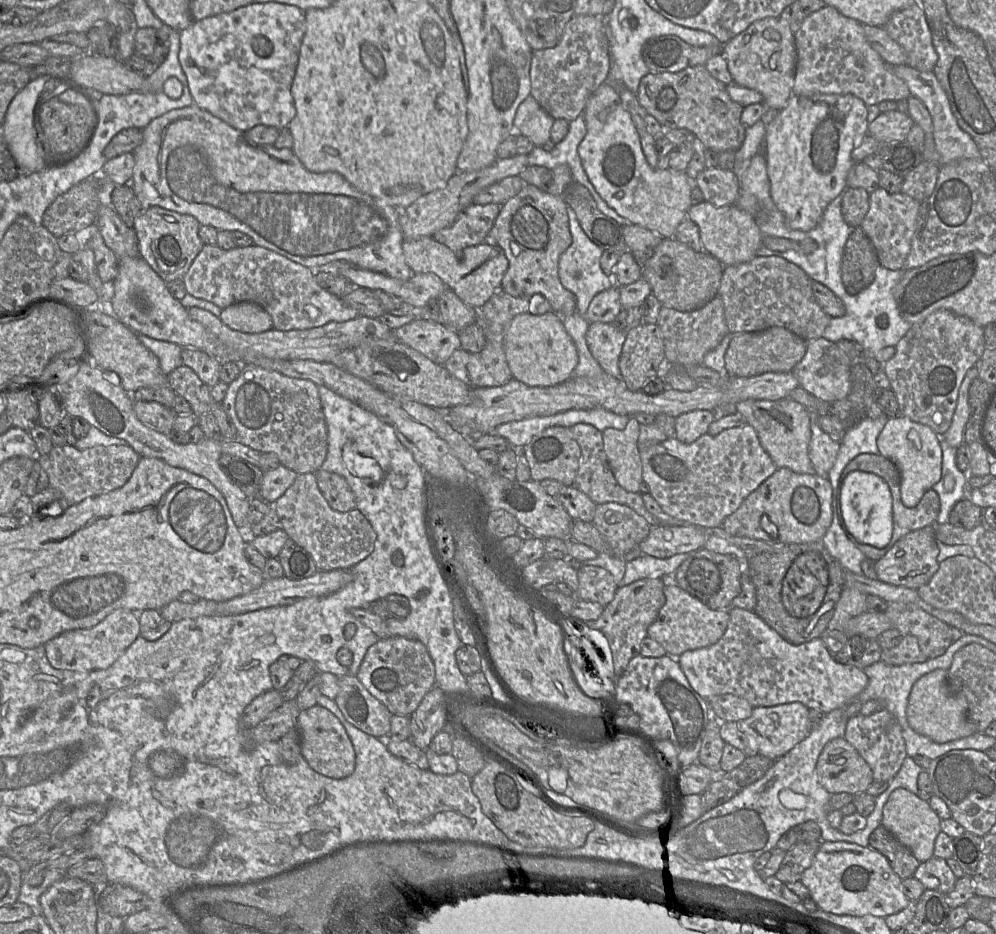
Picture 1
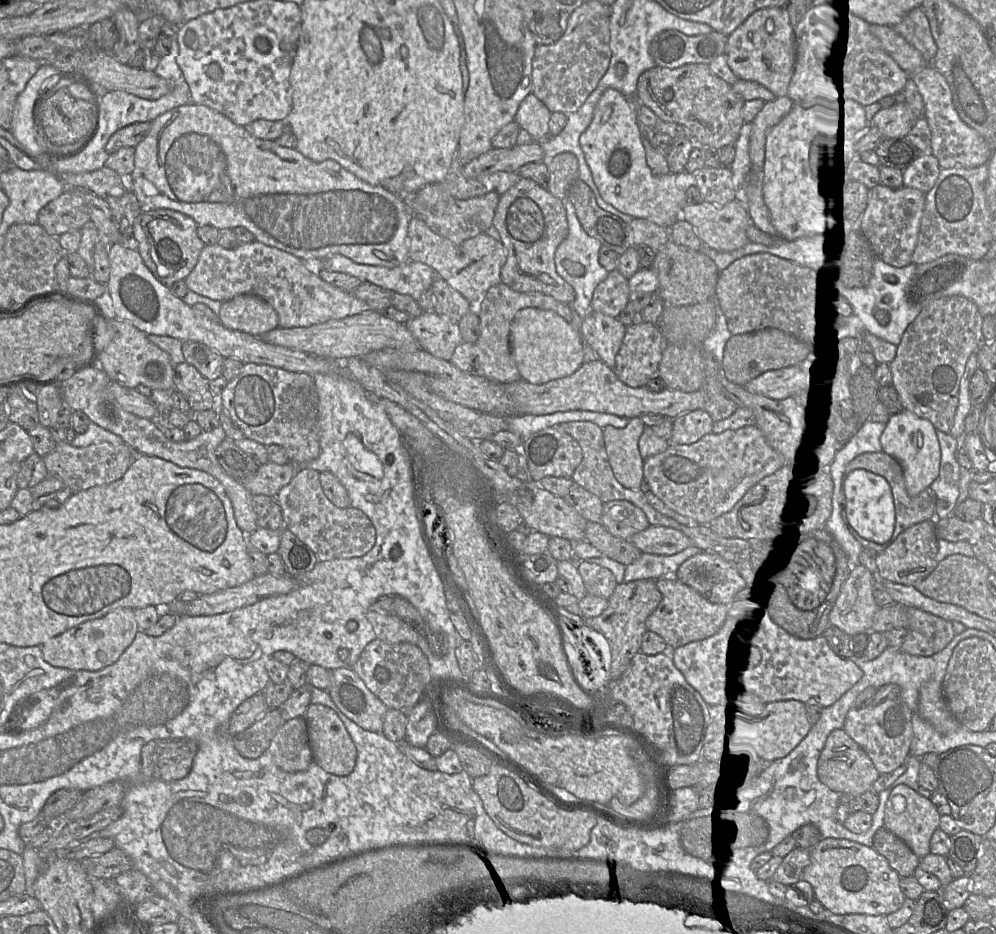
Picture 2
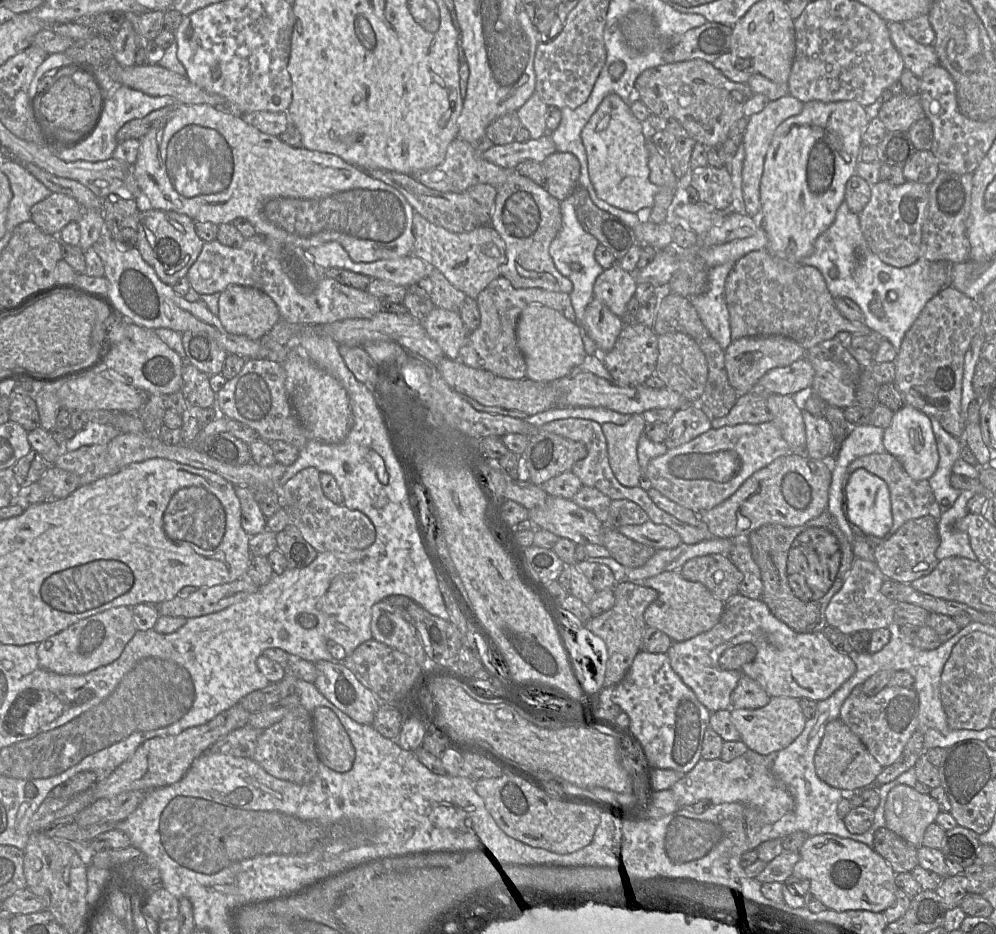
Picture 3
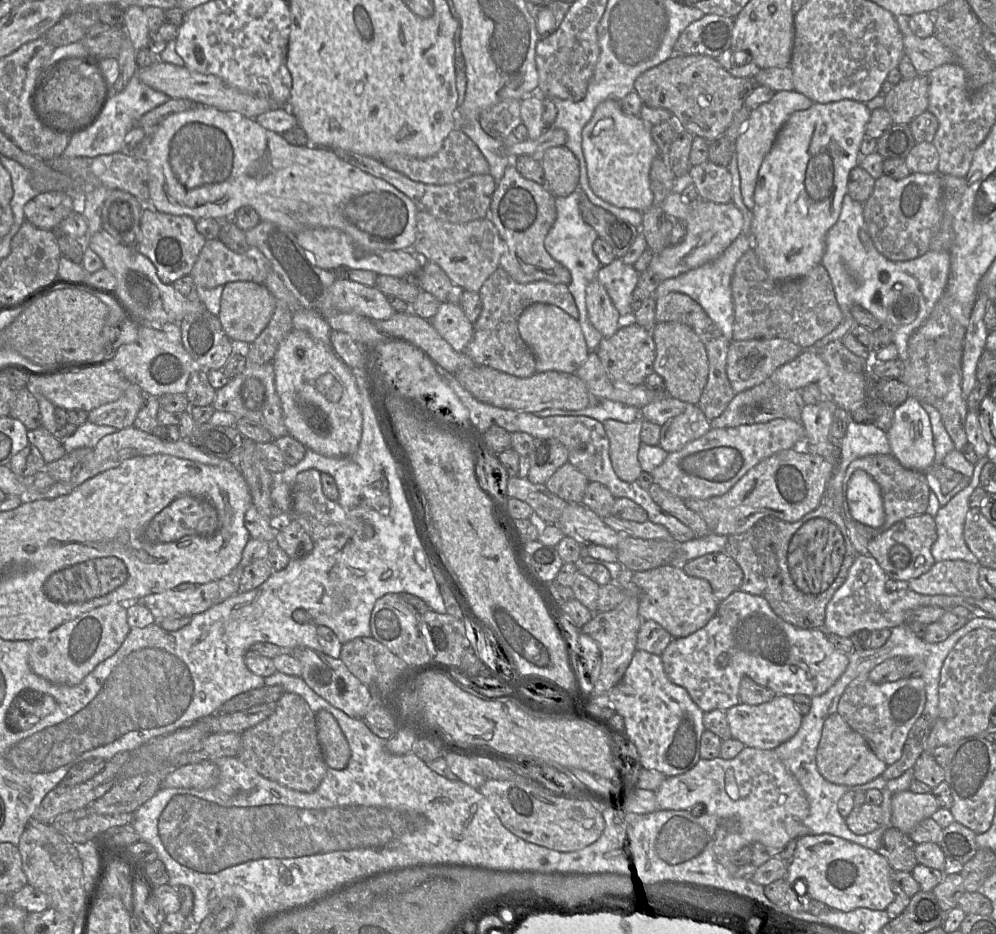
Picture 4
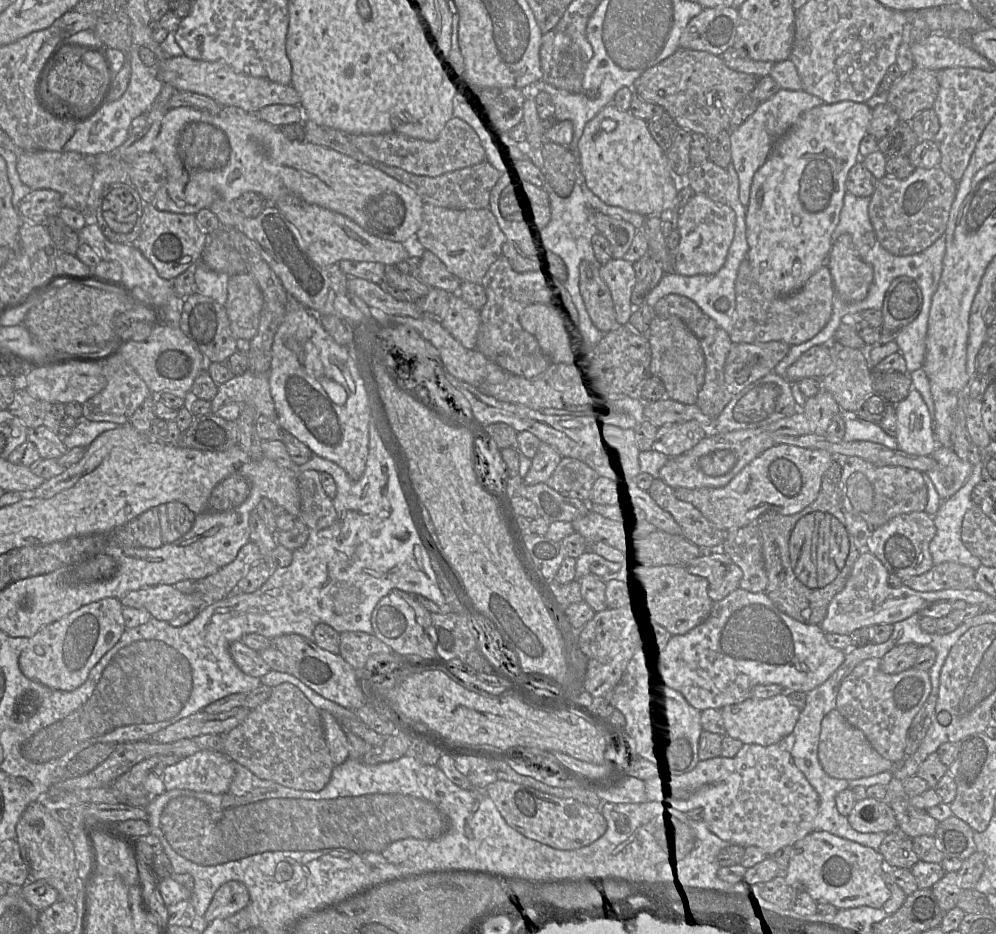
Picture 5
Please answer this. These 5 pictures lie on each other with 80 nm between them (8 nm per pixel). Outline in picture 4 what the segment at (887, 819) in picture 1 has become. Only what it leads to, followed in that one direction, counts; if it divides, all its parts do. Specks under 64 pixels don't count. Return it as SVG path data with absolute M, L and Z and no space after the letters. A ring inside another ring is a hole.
M897 792L891 799L891 825L909 835L924 819L931 818L940 805L931 793Z

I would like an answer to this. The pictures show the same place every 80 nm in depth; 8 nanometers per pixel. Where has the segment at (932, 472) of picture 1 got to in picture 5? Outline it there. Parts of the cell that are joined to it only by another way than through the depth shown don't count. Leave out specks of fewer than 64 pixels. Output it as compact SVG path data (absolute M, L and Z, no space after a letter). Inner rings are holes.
M912 389L908 396L895 405L898 450L908 455L931 456L938 447L933 418L921 394Z

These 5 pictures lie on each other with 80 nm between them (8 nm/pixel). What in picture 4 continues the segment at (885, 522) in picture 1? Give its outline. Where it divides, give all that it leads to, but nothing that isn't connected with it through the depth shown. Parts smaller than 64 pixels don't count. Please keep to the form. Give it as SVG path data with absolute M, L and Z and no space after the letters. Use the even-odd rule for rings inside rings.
M856 470L852 474L845 497L853 520L872 528L883 525L885 512L880 488L868 473Z

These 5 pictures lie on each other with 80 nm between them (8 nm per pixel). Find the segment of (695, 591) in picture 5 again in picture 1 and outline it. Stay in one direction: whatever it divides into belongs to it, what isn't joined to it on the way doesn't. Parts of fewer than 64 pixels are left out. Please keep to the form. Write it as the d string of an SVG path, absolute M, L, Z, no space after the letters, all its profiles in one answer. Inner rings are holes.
M671 580L666 581L663 593L665 603L648 627L647 635L665 649L666 655L677 658L686 651L711 646L723 636L729 621L728 610L708 608Z

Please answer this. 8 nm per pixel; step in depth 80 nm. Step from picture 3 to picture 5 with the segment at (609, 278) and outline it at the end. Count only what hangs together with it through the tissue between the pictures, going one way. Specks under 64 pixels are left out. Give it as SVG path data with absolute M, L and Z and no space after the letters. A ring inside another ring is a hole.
M612 258L600 267L600 276L612 295L617 323L629 324L634 310L631 296L637 282L633 263L624 258Z

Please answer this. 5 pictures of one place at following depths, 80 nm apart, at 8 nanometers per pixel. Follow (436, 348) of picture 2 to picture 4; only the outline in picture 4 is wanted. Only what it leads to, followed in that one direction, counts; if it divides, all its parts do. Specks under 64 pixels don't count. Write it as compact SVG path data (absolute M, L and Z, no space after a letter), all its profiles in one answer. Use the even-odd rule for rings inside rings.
M441 303L430 322L456 352L465 352L472 339L474 324L466 317L459 303Z

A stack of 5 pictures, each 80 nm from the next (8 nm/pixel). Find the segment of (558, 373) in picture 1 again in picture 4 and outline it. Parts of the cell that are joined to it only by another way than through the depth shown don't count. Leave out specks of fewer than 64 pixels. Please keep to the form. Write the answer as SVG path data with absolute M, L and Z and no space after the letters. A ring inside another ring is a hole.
M534 303L527 307L518 318L518 330L535 356L536 373L575 373L590 353L578 320L552 304Z

